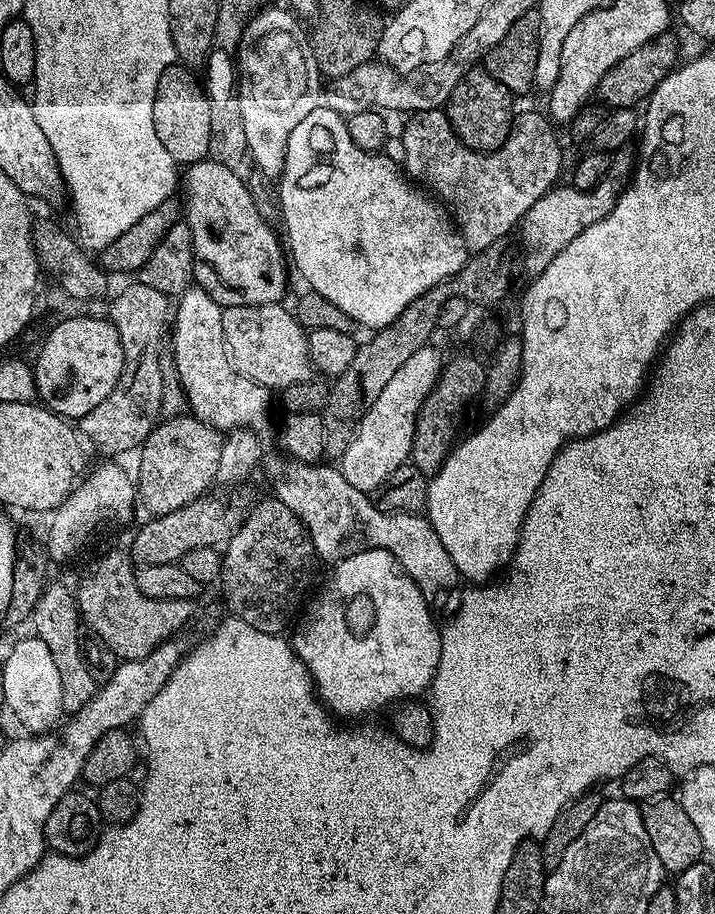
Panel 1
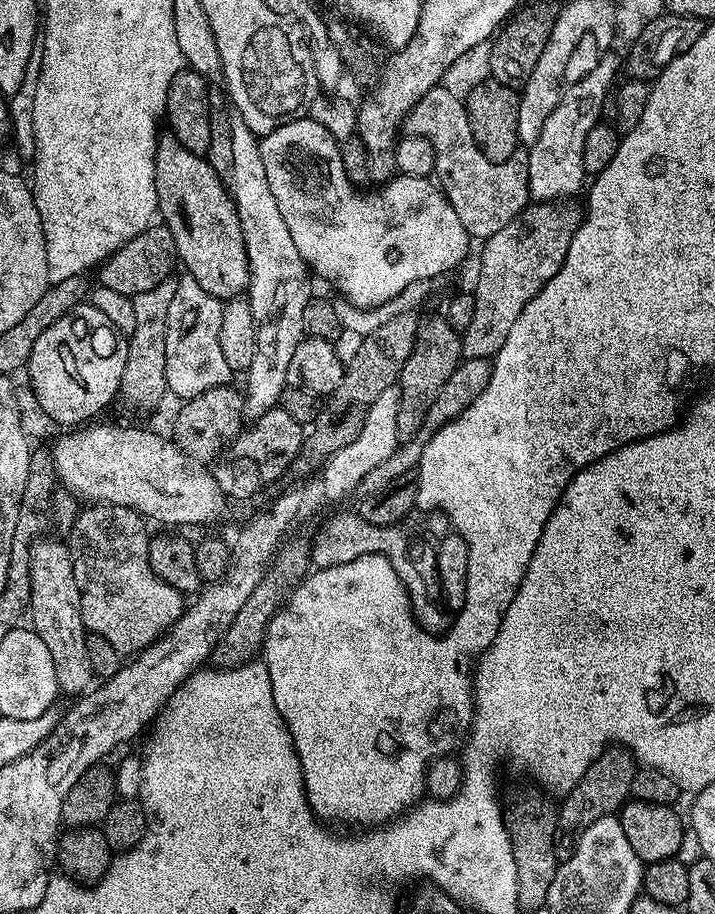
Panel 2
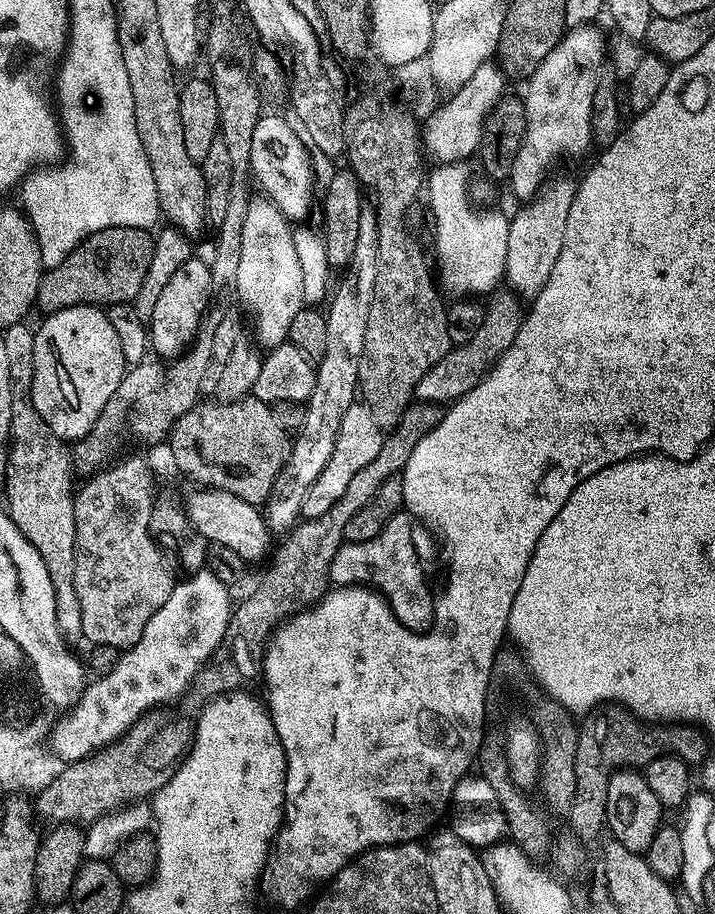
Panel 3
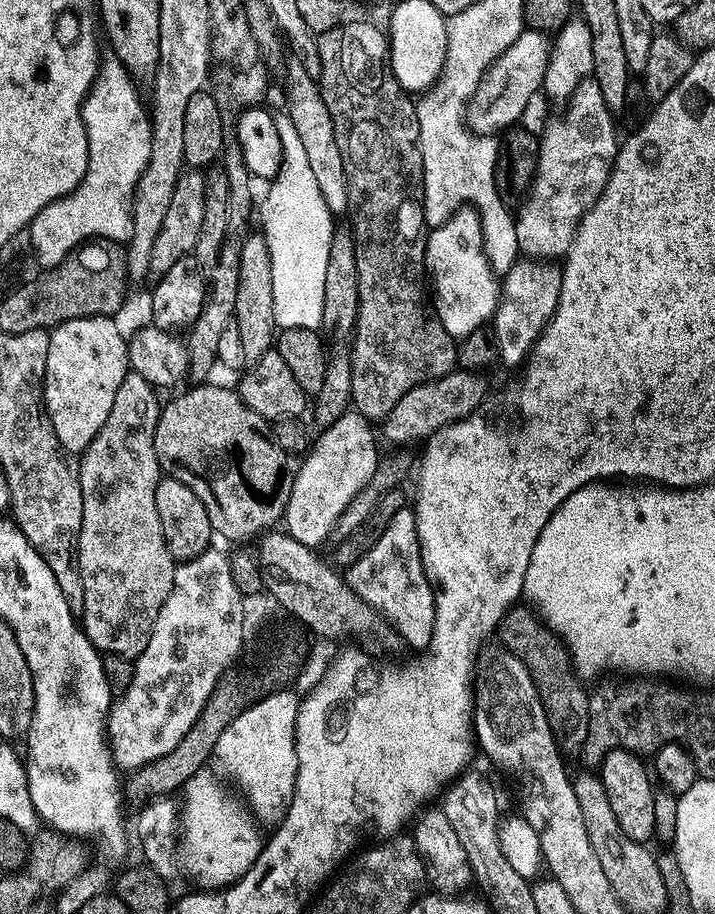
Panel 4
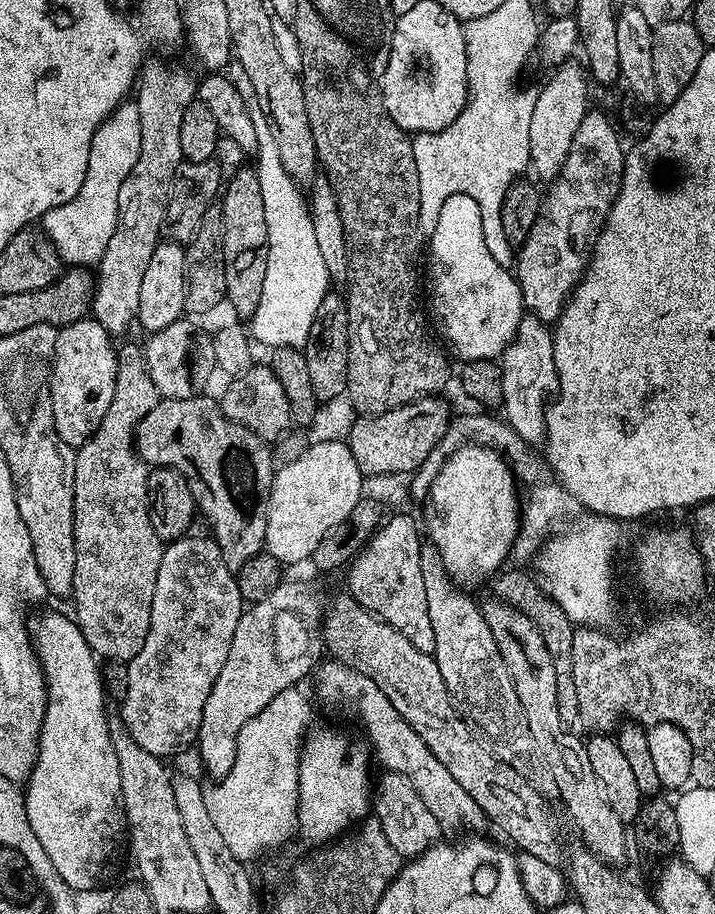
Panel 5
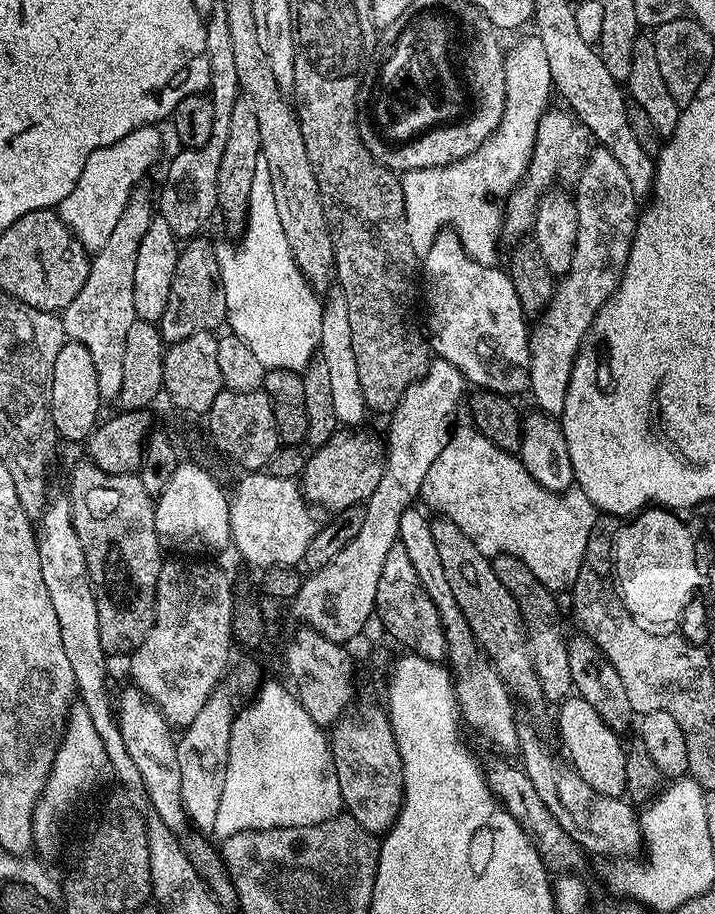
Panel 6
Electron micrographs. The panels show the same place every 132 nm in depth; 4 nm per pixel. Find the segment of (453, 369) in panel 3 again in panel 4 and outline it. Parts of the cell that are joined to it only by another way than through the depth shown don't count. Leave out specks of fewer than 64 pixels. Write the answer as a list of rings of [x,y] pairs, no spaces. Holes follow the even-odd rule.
[[[453,370],[437,380],[427,380],[425,384],[420,384],[414,390],[410,390],[410,394],[402,394],[402,402],[398,402],[398,406],[394,406],[392,413],[383,421],[382,427],[385,434],[396,443],[393,445],[406,446],[410,440],[427,441],[428,437],[433,436],[440,428],[466,419],[483,405],[489,395],[488,380],[484,376],[486,376],[485,373],[480,370]]]

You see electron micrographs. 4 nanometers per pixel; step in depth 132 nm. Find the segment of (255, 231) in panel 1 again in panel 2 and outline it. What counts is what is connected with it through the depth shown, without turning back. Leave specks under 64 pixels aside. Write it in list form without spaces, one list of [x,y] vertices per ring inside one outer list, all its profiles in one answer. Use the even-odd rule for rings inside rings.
[[[171,134],[161,135],[156,142],[156,206],[170,234],[174,234],[174,246],[182,268],[184,264],[183,271],[192,276],[206,294],[221,298],[239,297],[248,287],[249,270],[246,242],[232,193],[204,156],[195,156],[186,150],[186,146]]]

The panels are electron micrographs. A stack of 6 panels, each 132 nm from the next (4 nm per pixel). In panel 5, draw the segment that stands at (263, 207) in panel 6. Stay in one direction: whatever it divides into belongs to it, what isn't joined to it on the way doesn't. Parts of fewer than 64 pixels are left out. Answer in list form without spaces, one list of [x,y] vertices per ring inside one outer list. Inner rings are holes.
[[[252,110],[250,122],[254,122],[254,134],[258,134],[254,167],[262,186],[268,231],[266,278],[262,282],[260,301],[250,318],[250,336],[257,345],[268,344],[269,349],[300,348],[315,325],[322,298],[330,291],[330,277],[318,251],[309,201],[305,193],[304,196],[300,193],[301,185],[286,170],[267,118],[260,111]]]

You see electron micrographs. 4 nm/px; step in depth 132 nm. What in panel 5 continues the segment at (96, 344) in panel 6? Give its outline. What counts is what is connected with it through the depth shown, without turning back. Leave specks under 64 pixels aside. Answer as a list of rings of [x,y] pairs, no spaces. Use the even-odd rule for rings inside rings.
[[[156,68],[153,72],[144,70],[139,73],[134,103],[138,106],[138,119],[142,122],[142,150],[138,154],[138,162],[134,162],[134,170],[126,174],[126,182],[122,182],[122,190],[118,190],[116,229],[94,272],[96,289],[92,292],[90,312],[109,334],[126,331],[128,323],[136,320],[142,277],[150,262],[150,254],[154,254],[162,240],[174,170],[184,160],[182,114],[186,114],[186,106],[194,103],[197,96],[197,81],[192,81],[184,72]]]

